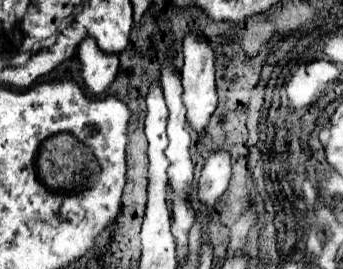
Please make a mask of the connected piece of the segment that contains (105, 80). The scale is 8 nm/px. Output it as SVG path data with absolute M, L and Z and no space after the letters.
M86 38L78 46L78 58L82 64L82 80L88 88L88 92L92 96L104 94L116 78L118 56L116 54L104 54L92 38L90 40Z

